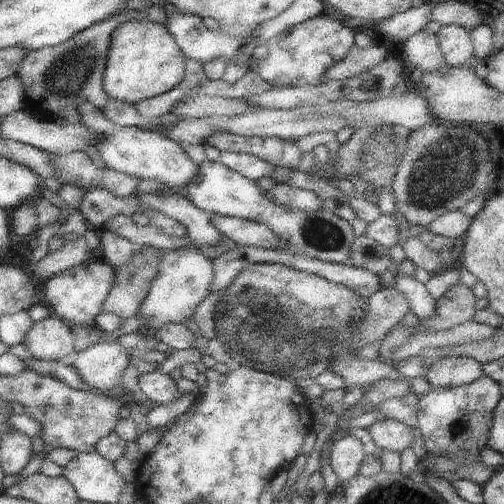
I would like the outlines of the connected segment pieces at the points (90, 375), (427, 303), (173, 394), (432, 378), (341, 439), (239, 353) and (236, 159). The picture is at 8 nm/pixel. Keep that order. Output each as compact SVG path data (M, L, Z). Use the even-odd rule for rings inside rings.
M118 341L100 342L83 351L76 352L69 364L72 365L85 383L93 389L110 391L122 387L124 369L128 366L126 349Z
M399 270L395 275L392 288L396 291L400 291L401 294L409 300L410 309L419 318L435 315L436 299L414 275L406 275Z
M158 368L138 377L140 390L146 398L156 404L170 404L180 398L181 391L177 381L170 375L162 373Z
M470 357L441 358L434 361L425 374L432 387L442 388L467 385L482 377L486 377L482 365Z
M344 433L334 438L329 452L330 466L340 481L360 474L360 465L367 455L362 442L352 433Z
M252 263L225 288L215 310L217 338L226 344L235 363L273 374L290 375L303 383L315 380L330 370L339 354L350 348L351 342L358 336L359 324L365 319L369 306L368 300L353 289L314 273L280 263Z
M221 151L220 160L217 162L253 181L257 181L259 178L266 178L266 176L270 177L270 173L275 169L273 164L267 160L246 153Z

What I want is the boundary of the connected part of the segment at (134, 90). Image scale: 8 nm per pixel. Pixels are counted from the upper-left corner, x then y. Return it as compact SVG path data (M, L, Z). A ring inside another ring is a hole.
M148 19L122 23L114 32L104 87L110 99L134 103L164 94L184 78L184 54L169 29Z

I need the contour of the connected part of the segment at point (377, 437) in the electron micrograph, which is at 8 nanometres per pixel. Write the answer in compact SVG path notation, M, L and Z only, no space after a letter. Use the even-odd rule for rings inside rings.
M380 419L368 427L369 435L378 449L402 452L413 443L414 429L401 420Z

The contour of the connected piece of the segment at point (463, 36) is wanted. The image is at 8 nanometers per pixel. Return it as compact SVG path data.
M442 25L436 33L446 64L462 67L473 55L473 40L470 30L460 25Z

